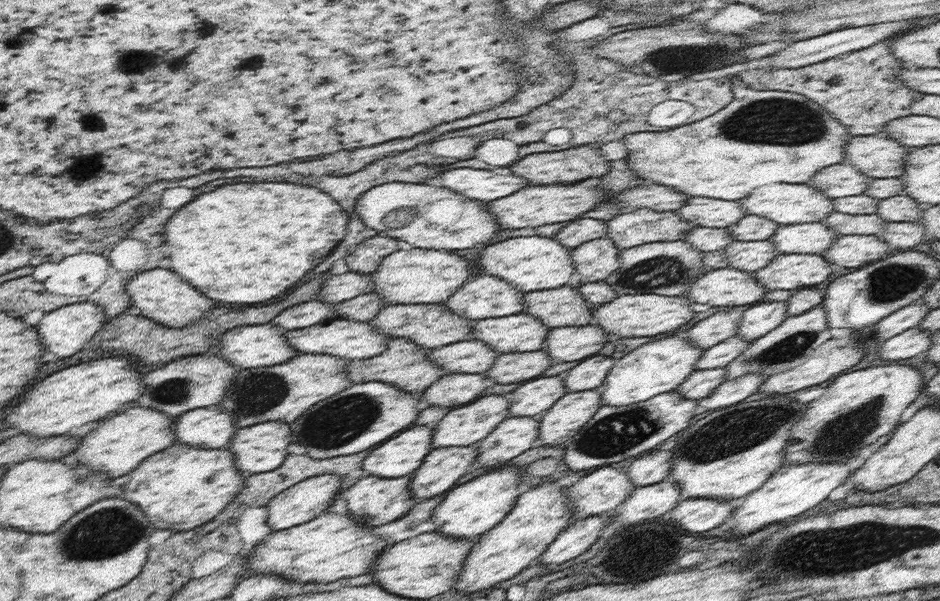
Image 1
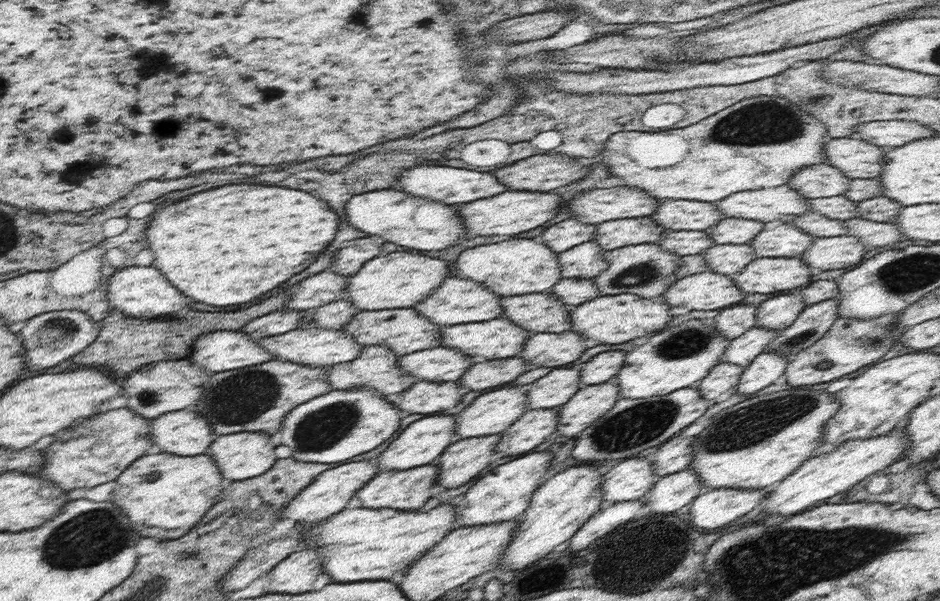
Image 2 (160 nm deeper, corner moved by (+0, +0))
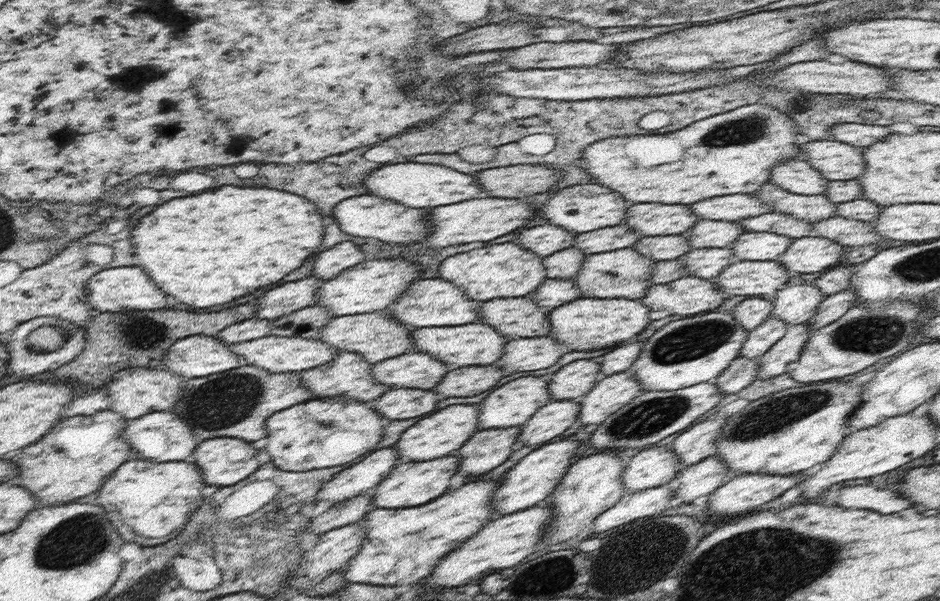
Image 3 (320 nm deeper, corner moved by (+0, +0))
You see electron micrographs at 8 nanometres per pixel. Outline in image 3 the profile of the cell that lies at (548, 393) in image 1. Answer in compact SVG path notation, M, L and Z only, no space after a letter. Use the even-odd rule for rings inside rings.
M599 359L574 360L550 376L548 392L553 401L579 400L594 389L600 380L599 372Z

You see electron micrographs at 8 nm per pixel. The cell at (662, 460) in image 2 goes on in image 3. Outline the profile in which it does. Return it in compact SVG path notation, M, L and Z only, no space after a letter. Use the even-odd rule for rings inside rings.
M727 418L700 421L681 433L668 448L679 456L681 466L690 466L717 454L716 439Z

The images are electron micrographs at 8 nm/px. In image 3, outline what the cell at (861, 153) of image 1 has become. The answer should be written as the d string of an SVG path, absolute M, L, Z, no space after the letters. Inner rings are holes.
M834 138L810 141L801 150L802 157L828 181L858 179L865 169L865 148Z

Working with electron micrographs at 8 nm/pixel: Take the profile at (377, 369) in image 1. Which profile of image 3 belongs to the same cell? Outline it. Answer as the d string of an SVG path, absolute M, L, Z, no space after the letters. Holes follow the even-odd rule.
M343 351L329 363L319 367L301 371L302 383L308 387L312 399L326 399L327 397L346 397L360 402L371 402L382 397L390 387L376 383L372 376L372 367L363 356L355 352Z

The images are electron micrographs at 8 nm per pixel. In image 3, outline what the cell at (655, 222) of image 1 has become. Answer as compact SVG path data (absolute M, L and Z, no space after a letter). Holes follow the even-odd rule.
M622 222L616 226L606 226L577 234L574 245L587 257L600 252L632 247L638 239L640 239L639 234L635 234L625 222Z

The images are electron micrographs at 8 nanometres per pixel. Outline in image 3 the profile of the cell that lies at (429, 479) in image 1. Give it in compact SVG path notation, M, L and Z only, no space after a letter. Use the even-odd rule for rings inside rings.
M518 425L508 428L478 430L474 436L460 448L459 472L476 479L485 472L504 464L513 453L512 447L523 428Z

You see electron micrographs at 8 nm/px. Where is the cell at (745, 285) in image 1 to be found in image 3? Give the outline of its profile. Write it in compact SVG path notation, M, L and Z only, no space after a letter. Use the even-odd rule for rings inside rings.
M684 275L666 284L650 285L641 301L650 310L668 310L670 314L680 314L682 317L716 311L718 306L724 302L715 279L704 280L692 275Z

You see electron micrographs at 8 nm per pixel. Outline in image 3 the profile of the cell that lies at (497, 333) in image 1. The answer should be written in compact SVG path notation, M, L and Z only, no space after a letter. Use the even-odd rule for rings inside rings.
M472 321L460 326L435 326L413 329L411 332L415 351L427 352L446 365L448 371L464 366L486 366L498 362L508 342L491 324Z

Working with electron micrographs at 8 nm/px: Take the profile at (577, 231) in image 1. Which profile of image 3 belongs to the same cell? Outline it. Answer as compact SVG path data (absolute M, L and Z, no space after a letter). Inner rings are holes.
M545 223L542 226L523 229L513 242L546 258L556 251L574 246L576 235L577 233L570 232L561 226Z

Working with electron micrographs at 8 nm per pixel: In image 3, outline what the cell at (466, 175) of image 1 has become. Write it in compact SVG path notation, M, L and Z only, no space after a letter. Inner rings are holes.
M398 160L394 163L382 165L371 172L364 180L363 184L367 192L376 196L384 196L394 202L400 202L410 208L432 208L432 206L442 206L442 204L454 204L470 198L478 198L482 192L477 175L462 174L462 172L450 169L438 164L426 164Z

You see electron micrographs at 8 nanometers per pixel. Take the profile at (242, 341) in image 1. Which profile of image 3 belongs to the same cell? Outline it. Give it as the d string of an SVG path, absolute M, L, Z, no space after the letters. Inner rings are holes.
M218 335L187 336L168 348L162 365L186 380L224 372L243 362L231 351L230 345L222 342Z

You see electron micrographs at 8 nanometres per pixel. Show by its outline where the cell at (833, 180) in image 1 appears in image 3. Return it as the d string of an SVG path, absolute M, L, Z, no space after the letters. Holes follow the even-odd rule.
M802 156L775 164L771 174L775 186L796 194L825 194L830 182Z

